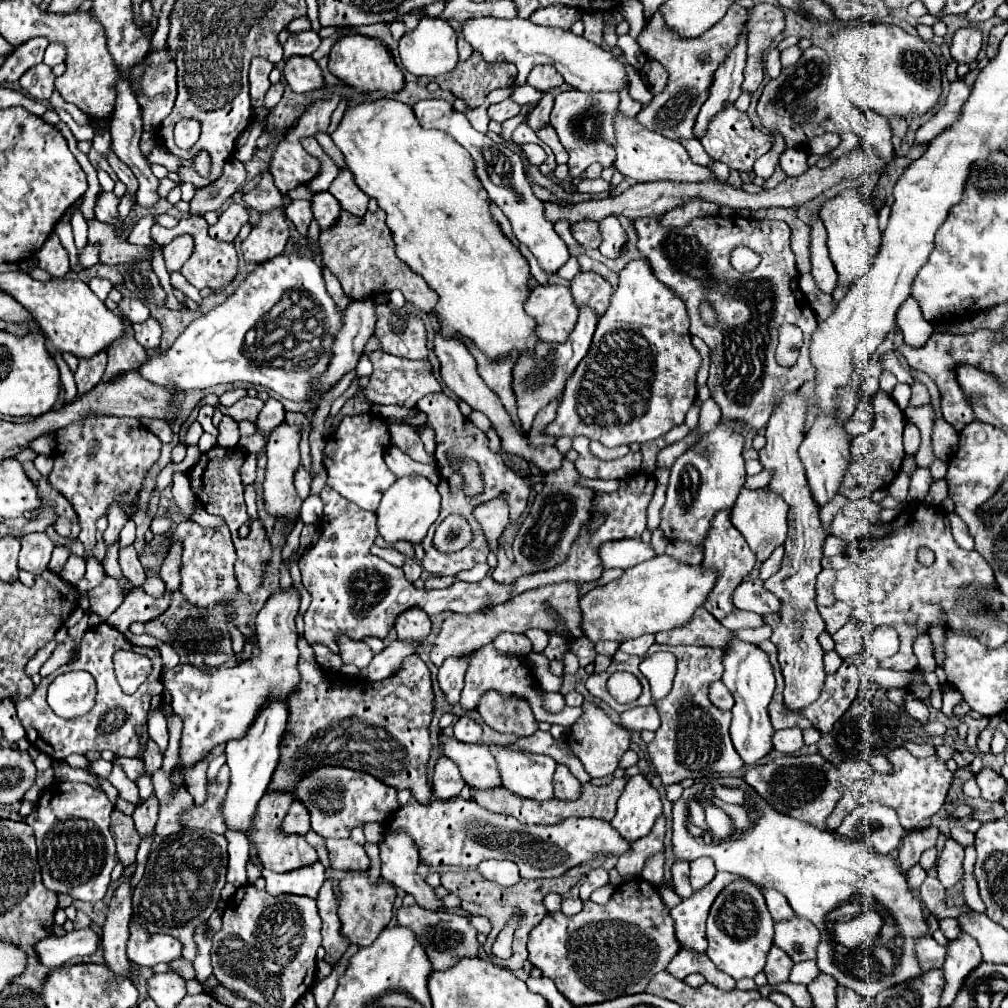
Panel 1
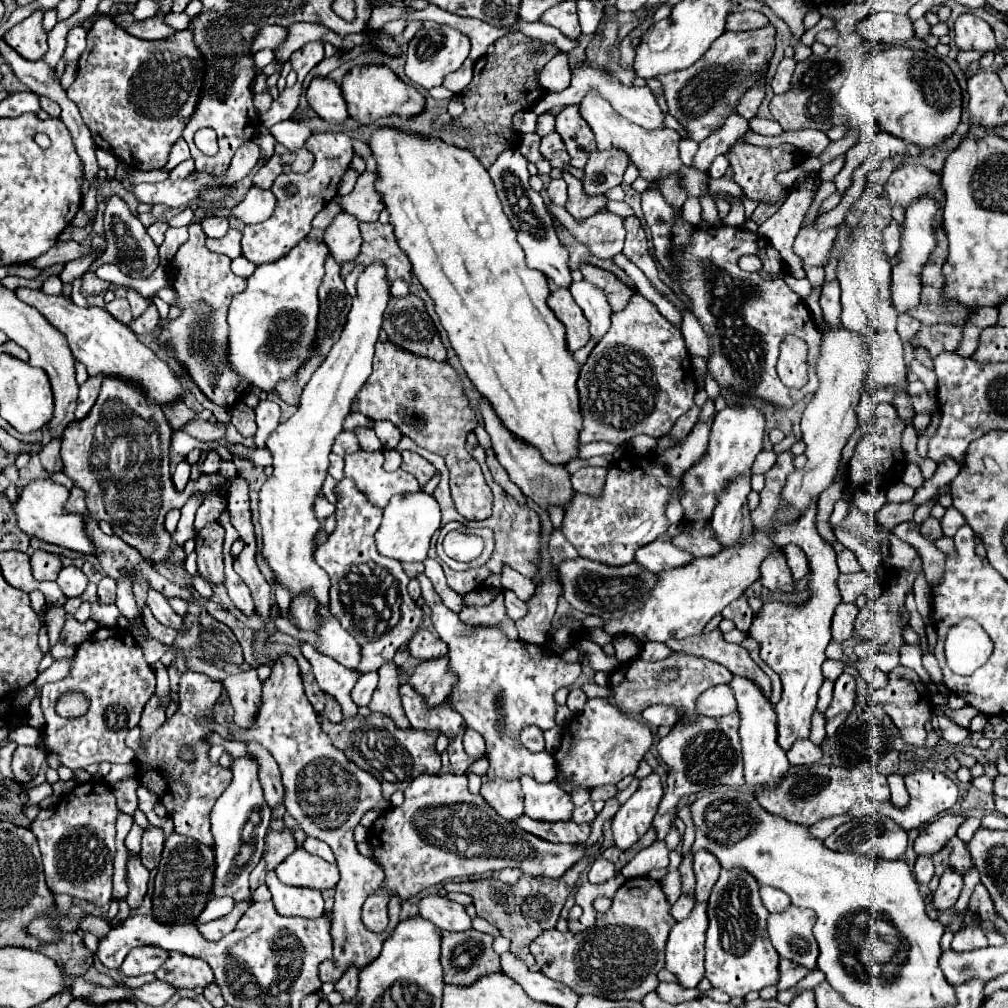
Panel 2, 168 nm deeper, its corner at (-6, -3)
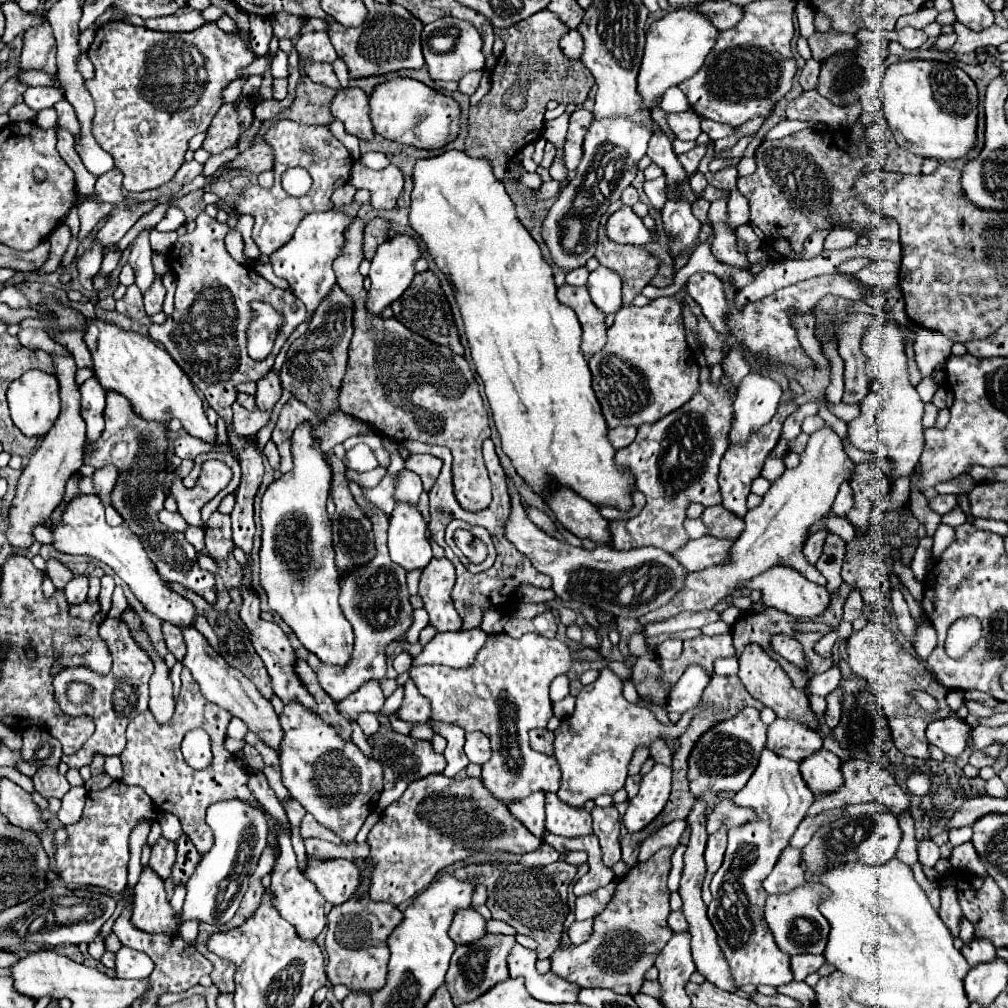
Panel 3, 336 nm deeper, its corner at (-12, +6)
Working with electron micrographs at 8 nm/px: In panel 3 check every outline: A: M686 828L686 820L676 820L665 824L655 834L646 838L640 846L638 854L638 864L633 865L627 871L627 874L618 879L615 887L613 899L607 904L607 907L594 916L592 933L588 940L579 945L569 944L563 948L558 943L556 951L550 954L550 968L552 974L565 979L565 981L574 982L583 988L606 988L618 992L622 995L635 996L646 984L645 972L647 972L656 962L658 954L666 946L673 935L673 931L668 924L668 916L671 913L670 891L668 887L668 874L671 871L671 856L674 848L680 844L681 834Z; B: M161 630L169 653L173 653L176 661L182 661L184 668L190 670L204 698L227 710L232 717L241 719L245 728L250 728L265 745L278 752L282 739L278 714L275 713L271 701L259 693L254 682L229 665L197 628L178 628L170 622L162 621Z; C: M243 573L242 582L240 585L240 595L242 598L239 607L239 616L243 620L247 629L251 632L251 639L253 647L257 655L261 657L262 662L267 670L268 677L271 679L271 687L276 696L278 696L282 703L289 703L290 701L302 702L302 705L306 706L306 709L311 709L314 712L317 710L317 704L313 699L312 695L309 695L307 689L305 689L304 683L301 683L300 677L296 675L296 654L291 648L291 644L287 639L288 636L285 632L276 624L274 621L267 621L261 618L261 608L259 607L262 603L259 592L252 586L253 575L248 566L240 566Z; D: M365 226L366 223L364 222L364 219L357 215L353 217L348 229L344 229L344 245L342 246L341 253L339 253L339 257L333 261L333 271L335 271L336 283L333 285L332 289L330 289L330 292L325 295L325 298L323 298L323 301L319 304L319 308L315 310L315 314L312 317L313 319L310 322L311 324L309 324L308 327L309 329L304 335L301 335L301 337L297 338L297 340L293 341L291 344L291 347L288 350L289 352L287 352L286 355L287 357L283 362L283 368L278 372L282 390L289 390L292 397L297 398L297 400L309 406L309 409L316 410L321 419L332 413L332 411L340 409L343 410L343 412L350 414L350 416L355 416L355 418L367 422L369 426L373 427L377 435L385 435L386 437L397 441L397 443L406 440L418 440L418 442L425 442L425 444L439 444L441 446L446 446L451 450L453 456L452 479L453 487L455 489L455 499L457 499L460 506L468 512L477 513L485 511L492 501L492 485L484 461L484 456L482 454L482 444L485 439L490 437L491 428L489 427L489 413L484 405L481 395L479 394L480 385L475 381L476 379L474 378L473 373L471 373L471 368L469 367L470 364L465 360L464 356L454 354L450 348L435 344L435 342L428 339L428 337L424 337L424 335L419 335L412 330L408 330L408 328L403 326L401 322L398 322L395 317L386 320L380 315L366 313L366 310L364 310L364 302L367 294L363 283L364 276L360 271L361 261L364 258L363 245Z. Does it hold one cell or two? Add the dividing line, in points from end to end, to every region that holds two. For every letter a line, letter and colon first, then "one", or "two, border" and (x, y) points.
A: two, border (673, 849), (661, 847), (645, 861), (638, 863)
B: two, border (181, 628), (180, 631), (185, 645), (185, 654), (182, 657), (182, 661)
C: one
D: two, border (336, 282), (353, 300), (353, 332), (347, 347), (347, 368), (337, 395), (339, 408)

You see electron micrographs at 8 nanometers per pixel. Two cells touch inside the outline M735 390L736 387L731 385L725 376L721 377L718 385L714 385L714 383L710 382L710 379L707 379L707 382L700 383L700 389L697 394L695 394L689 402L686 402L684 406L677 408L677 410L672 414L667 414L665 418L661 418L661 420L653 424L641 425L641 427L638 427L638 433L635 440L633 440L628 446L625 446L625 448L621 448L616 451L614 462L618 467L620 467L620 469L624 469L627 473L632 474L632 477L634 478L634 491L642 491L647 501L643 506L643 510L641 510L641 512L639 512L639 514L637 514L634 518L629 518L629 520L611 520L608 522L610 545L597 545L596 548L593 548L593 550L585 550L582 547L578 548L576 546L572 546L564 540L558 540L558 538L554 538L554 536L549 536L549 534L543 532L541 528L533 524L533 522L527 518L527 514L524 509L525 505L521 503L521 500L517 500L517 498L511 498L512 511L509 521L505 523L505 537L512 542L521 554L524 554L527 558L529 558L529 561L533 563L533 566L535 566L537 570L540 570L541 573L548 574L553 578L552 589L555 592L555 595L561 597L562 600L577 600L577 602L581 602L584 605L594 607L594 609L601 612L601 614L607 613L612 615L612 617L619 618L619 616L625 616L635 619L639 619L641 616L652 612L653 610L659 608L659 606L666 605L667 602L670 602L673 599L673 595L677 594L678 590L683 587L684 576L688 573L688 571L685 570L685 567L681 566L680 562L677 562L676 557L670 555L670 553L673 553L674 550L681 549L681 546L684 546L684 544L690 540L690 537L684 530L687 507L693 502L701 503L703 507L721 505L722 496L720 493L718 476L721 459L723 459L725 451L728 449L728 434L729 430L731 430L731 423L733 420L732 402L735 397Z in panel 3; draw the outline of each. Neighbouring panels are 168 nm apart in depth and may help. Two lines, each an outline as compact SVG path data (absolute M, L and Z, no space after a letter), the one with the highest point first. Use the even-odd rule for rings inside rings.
M725 376L721 377L718 385L714 385L714 383L710 382L710 379L707 379L707 382L700 383L700 389L698 390L697 394L695 394L693 398L689 400L689 402L686 402L684 406L677 408L677 410L672 414L667 414L665 418L661 418L661 420L653 424L641 425L641 427L638 427L638 433L635 437L635 440L633 440L628 446L625 446L625 448L621 448L616 451L614 462L618 467L620 467L620 469L624 469L627 473L632 474L632 477L634 478L634 491L642 491L647 501L643 506L643 510L641 510L641 512L639 512L639 514L637 514L637 516L634 518L629 518L629 520L611 520L608 522L610 532L610 547L613 547L616 550L627 551L633 550L633 548L653 546L656 548L662 548L668 553L673 553L674 550L681 549L681 546L684 546L684 544L690 540L690 537L684 530L684 521L686 519L687 507L693 502L701 503L703 507L721 505L722 496L720 493L718 476L721 459L723 459L725 451L728 449L728 434L729 430L731 430L731 423L733 420L732 402L733 398L735 397L735 390L736 387L731 385Z
M511 498L511 505L509 521L505 523L505 537L529 558L537 570L553 578L552 589L562 600L577 600L612 617L639 619L670 602L684 585L688 571L662 548L645 546L625 551L610 545L597 545L593 550L585 550L543 532L527 518L521 500Z

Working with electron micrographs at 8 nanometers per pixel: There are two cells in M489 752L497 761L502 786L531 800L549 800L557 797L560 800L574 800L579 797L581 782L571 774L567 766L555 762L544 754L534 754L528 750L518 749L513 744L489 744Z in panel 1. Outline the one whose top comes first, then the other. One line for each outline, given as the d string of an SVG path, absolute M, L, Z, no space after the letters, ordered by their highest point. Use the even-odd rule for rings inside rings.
M489 744L489 752L497 761L502 786L508 790L517 793L518 796L524 796L531 800L549 800L554 798L553 792L553 773L558 762L544 754L534 754L528 750L518 749L513 744Z
M563 764L556 765L552 785L554 797L560 800L574 800L579 797L581 782Z

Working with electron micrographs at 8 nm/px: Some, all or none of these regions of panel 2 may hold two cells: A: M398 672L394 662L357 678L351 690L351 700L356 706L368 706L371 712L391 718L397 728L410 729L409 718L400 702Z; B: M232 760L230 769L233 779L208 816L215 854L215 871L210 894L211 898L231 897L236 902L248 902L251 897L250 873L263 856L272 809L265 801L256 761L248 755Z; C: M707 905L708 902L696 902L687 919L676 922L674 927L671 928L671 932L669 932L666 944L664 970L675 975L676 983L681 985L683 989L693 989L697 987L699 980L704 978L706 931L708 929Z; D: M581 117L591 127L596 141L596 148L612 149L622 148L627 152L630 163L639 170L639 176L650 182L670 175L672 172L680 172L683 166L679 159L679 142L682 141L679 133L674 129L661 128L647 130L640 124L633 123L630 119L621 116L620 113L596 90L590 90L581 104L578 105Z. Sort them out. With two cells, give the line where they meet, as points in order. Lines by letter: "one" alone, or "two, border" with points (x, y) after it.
A: two, border (378, 672), (377, 684), (368, 702), (368, 706)
B: one
C: one
D: one

